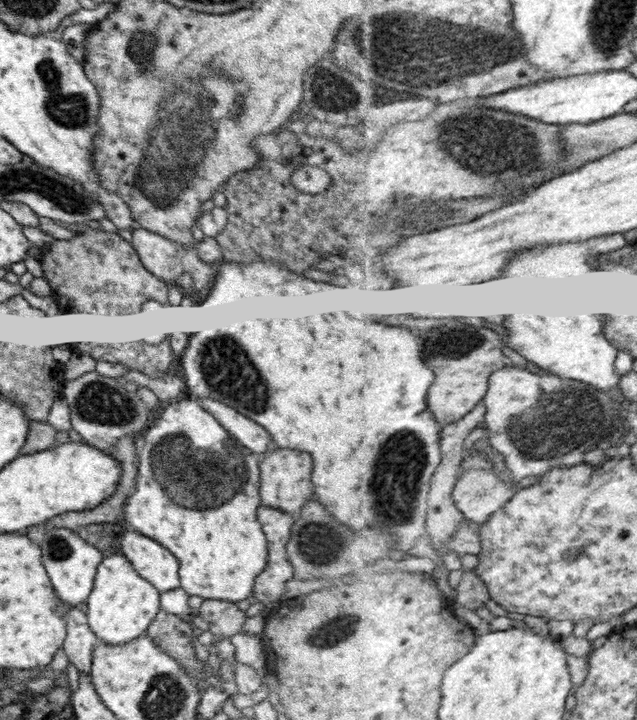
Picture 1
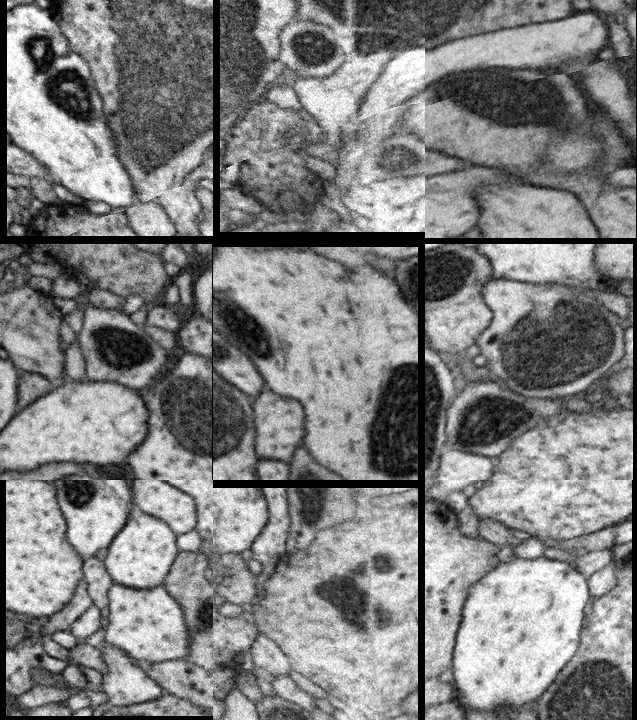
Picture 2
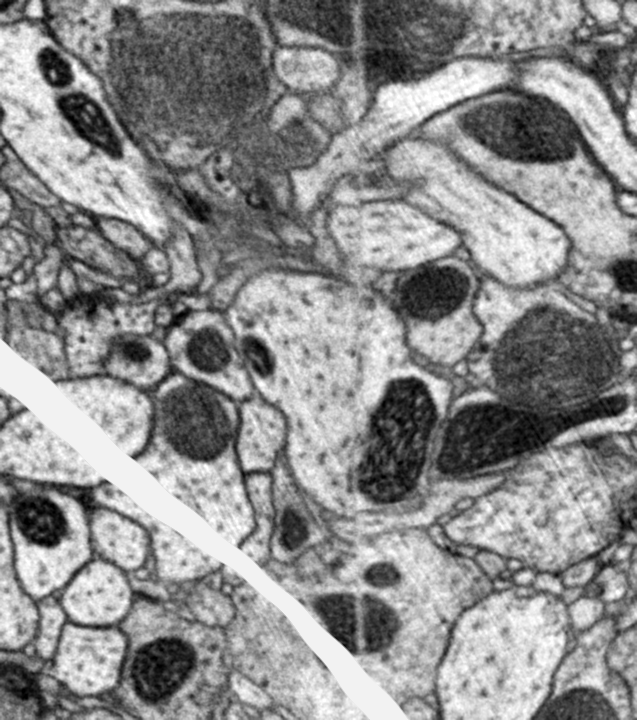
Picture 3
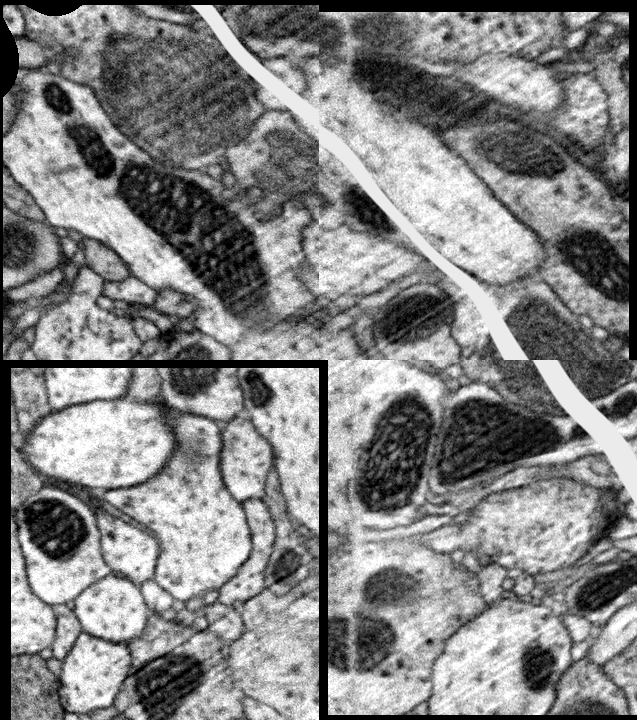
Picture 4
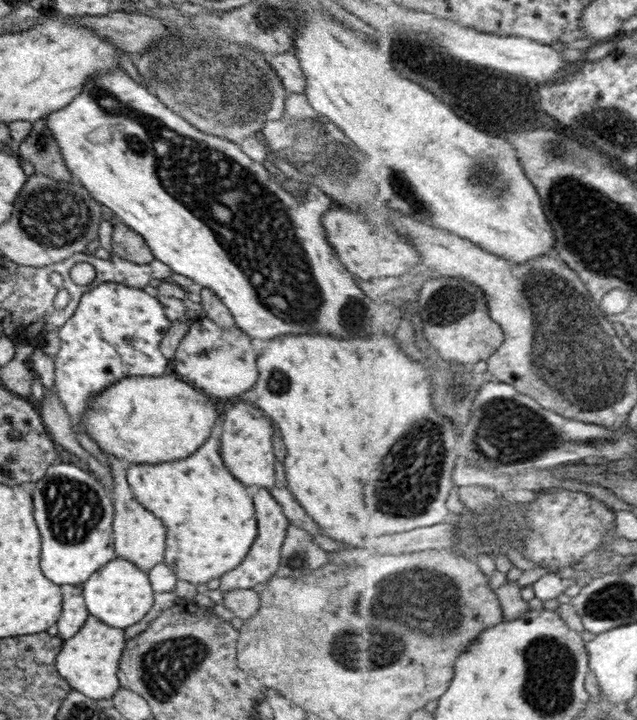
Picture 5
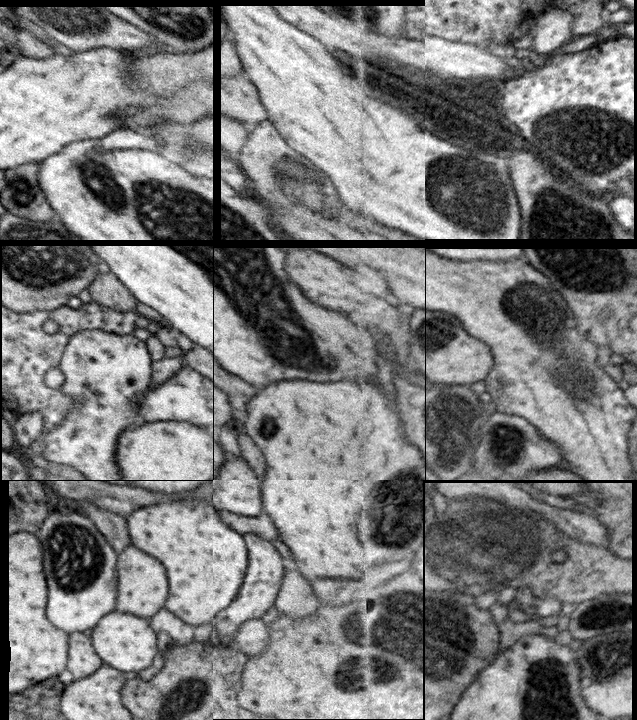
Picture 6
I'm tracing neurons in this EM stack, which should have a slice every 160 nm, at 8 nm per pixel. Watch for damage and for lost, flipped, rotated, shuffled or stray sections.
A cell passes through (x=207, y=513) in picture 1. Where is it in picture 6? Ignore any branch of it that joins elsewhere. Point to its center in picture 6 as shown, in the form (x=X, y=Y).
(x=211, y=565)

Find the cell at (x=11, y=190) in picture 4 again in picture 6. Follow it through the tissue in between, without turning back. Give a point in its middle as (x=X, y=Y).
(x=22, y=197)

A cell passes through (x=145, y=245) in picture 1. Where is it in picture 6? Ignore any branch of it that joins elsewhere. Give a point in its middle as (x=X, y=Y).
(x=107, y=289)

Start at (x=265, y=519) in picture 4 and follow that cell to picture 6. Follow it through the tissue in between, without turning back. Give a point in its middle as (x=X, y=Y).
(x=265, y=574)

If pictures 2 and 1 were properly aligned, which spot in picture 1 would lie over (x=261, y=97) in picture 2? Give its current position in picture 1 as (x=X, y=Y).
(x=274, y=141)

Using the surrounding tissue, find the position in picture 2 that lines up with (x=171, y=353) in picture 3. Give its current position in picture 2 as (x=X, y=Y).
(x=178, y=350)

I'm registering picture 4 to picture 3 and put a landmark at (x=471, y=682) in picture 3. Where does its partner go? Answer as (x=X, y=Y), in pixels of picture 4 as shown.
(x=464, y=690)

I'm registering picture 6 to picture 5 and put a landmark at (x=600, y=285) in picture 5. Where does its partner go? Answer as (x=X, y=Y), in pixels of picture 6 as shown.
(x=583, y=302)

